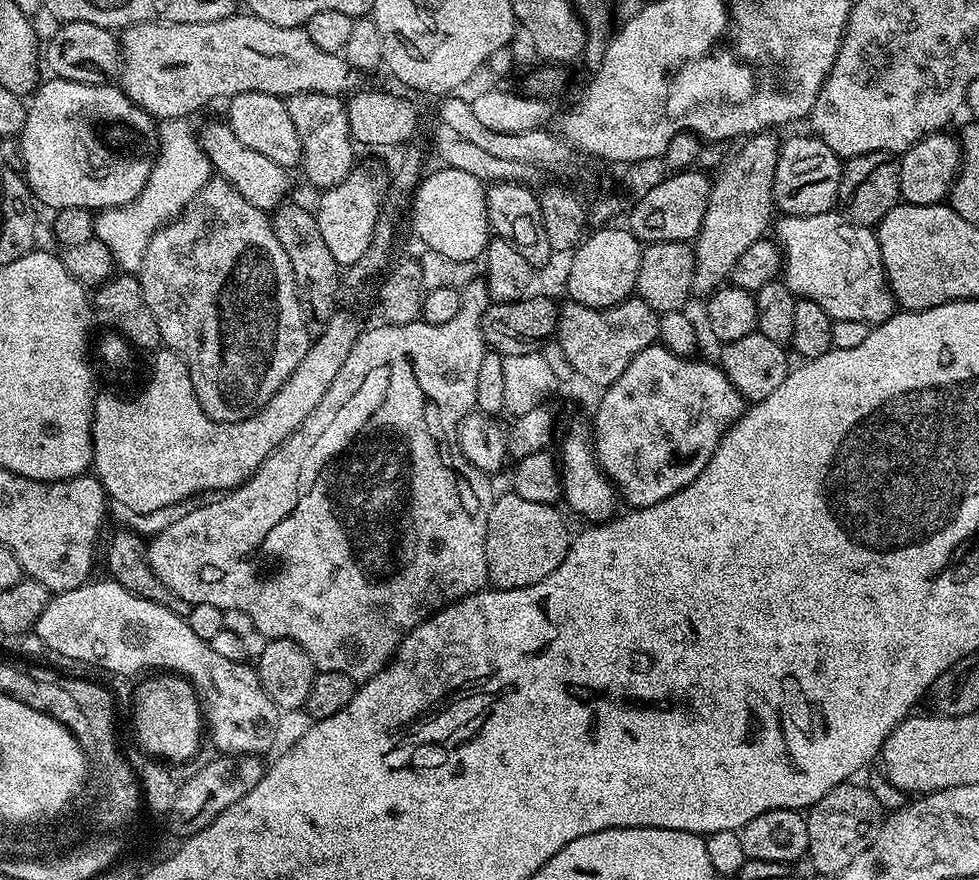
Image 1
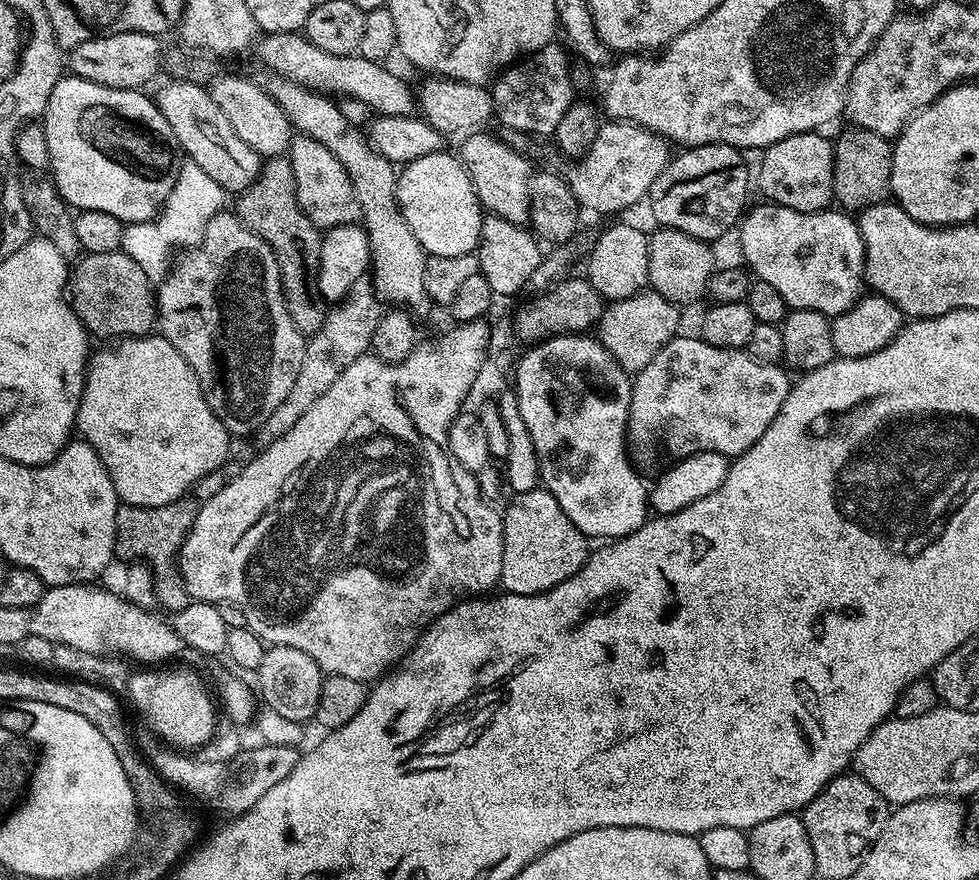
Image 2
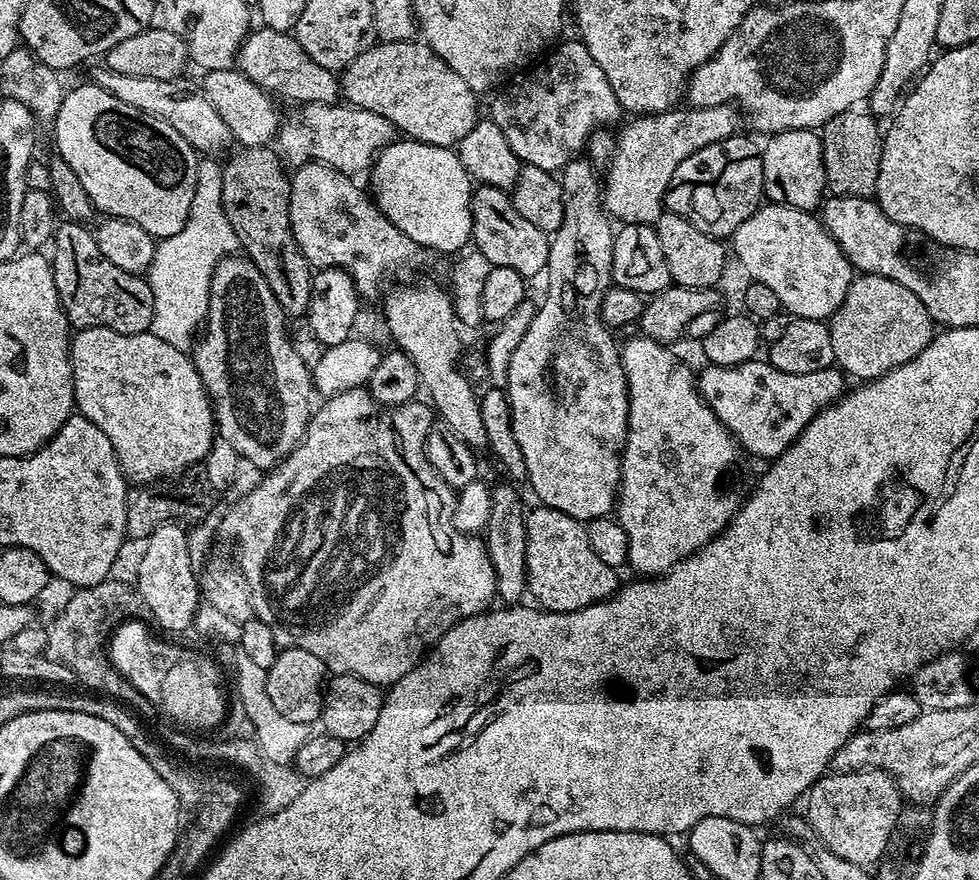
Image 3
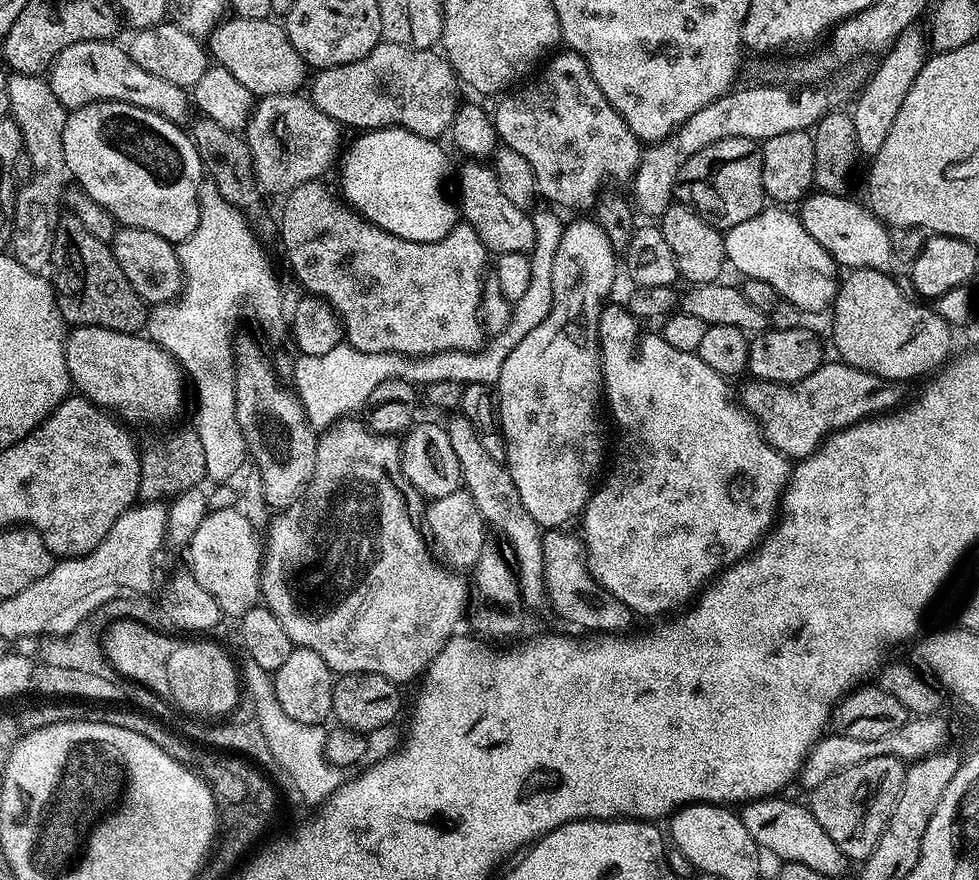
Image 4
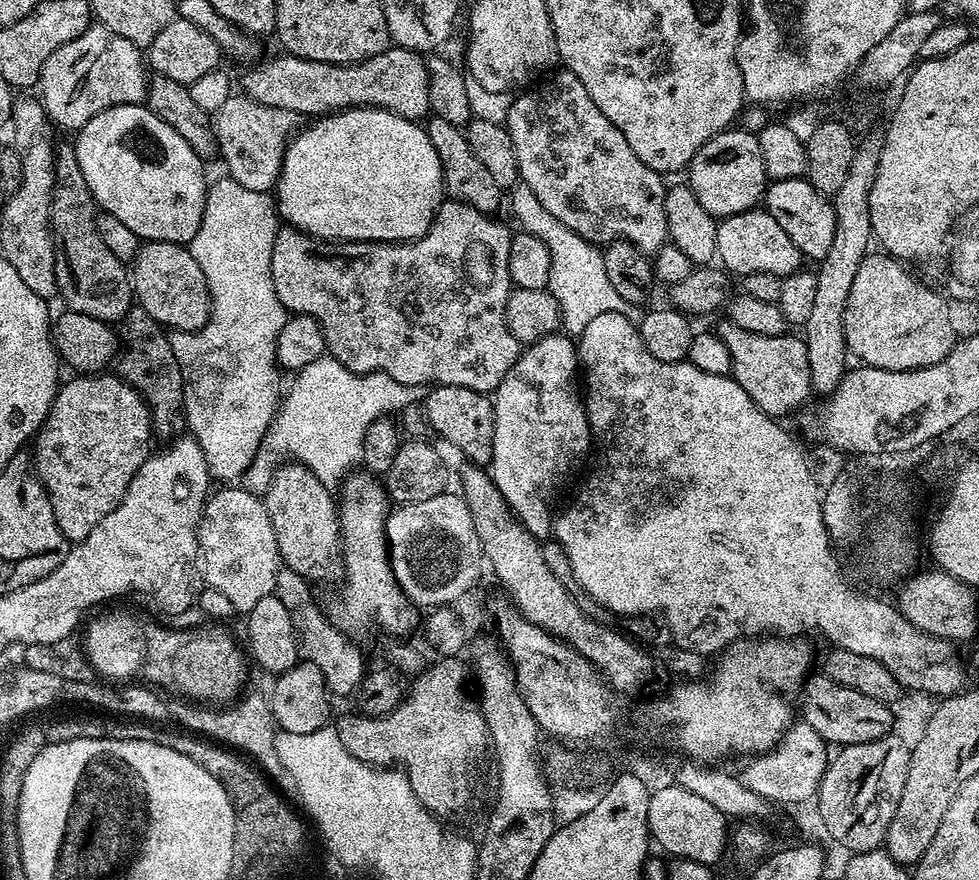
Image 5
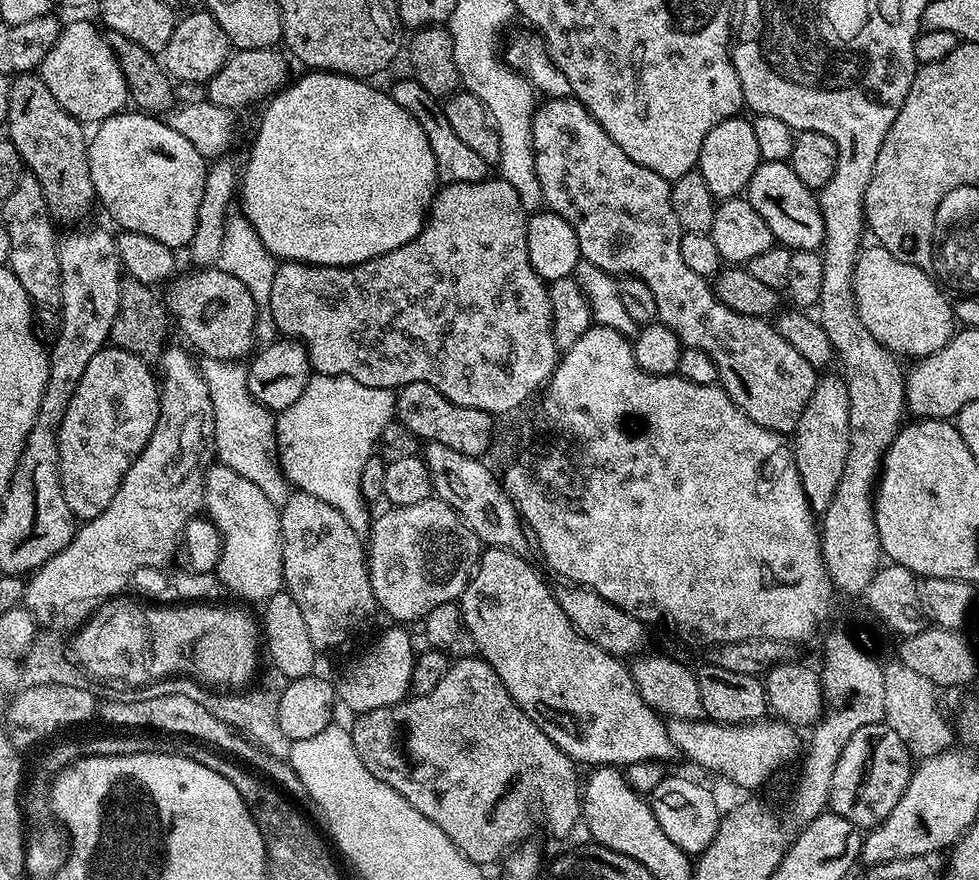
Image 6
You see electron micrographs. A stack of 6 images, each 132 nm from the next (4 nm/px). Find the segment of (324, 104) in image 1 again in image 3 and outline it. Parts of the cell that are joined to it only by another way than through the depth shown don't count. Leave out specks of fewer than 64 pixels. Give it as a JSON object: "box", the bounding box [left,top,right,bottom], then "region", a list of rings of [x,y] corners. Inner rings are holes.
{"box":[290,162,422,298],"region":[[[313,162],[295,169],[290,179],[290,226],[302,254],[306,254],[313,269],[341,268],[350,274],[357,293],[367,298],[379,297],[389,287],[391,276],[419,262],[422,255],[420,245],[392,225],[375,199],[365,189],[354,186],[346,174],[328,164]]]}

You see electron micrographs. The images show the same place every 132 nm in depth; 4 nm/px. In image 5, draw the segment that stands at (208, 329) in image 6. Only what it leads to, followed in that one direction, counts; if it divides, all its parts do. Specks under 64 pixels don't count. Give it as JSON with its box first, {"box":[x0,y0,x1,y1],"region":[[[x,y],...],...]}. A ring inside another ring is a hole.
{"box":[130,240,210,332],"region":[[[149,240],[141,243],[136,251],[135,260],[130,264],[130,279],[135,303],[150,318],[154,318],[165,329],[178,332],[197,332],[208,320],[210,301],[208,298],[208,283],[202,274],[202,266],[194,262],[191,251],[183,244],[174,242],[162,242],[161,240]]]}

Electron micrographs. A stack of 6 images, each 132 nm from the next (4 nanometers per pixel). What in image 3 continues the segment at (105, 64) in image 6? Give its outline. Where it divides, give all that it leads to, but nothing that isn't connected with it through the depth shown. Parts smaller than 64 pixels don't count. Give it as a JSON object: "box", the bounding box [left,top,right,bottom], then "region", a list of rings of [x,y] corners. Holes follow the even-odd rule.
{"box":[94,66,234,154],"region":[[[100,66],[94,76],[95,83],[104,88],[110,94],[122,98],[122,102],[127,102],[129,106],[141,108],[144,112],[152,116],[160,116],[190,146],[195,148],[200,154],[220,154],[223,148],[231,149],[234,141],[230,134],[230,126],[222,122],[218,110],[210,106],[210,102],[204,97],[203,91],[192,84],[187,84],[187,79],[177,78],[174,80],[159,80],[158,78],[134,78],[130,74],[118,74],[111,72],[107,66]]]}

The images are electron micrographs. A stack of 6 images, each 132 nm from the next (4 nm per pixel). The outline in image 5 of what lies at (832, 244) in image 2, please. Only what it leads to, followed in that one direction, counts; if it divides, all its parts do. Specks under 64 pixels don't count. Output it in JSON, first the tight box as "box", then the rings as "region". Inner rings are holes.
{"box":[716,210,802,278],"region":[[[753,210],[723,217],[717,223],[716,229],[716,255],[719,263],[729,273],[740,272],[741,277],[746,277],[755,272],[765,272],[783,278],[792,272],[801,271],[802,257],[798,246],[794,246],[786,230],[782,230],[782,226],[778,226],[778,222],[774,222],[774,218],[766,210]]]}

